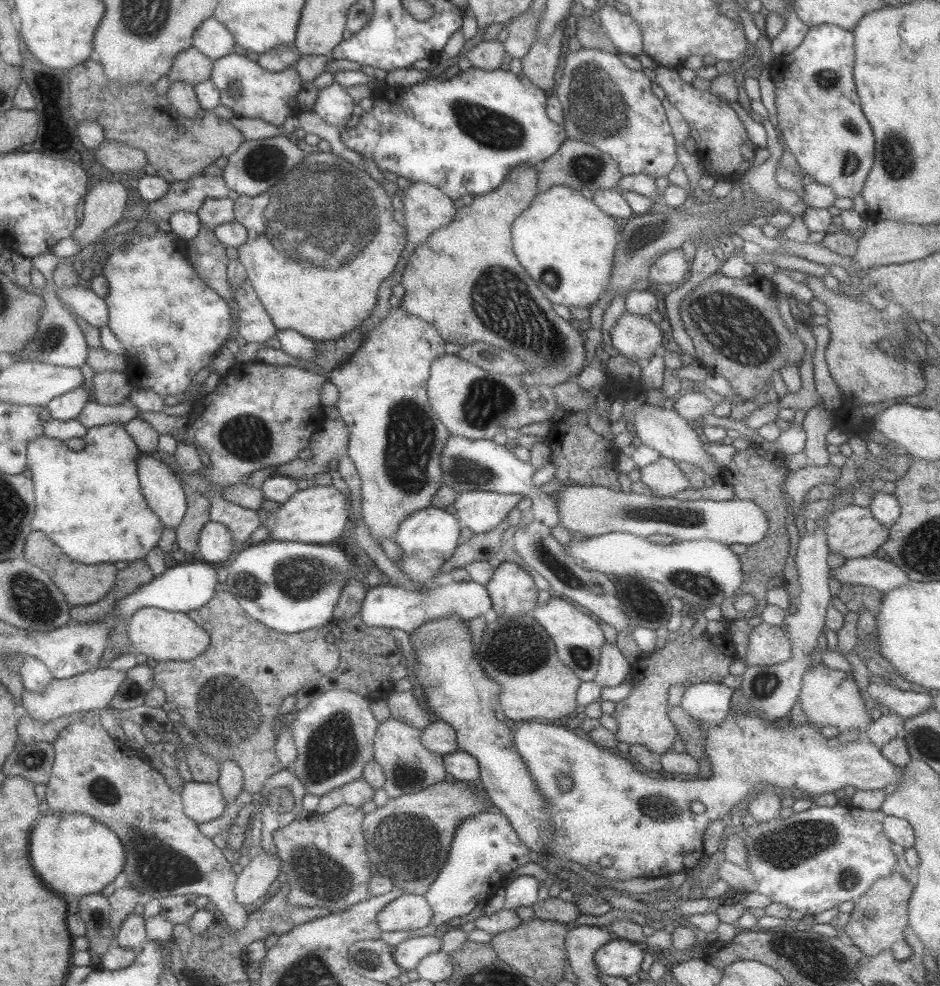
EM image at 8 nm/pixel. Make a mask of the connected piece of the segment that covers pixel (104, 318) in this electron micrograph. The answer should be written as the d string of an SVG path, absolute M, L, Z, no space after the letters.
M76 284L72 287L57 287L55 292L62 303L72 306L74 312L88 324L98 329L108 325L108 305L92 289Z

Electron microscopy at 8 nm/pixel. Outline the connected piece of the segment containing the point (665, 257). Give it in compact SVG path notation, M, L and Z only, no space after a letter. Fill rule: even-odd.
M682 248L666 251L656 259L649 272L649 279L659 284L676 284L688 275L688 258Z

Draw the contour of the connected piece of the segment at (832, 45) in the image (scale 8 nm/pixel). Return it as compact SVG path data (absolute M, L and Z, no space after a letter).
M818 24L818 26L809 27L804 40L792 50L790 53L785 53L779 55L775 58L774 63L771 65L769 72L771 73L772 81L775 85L775 96L777 105L777 117L778 117L778 133L784 135L782 137L782 142L785 148L787 148L794 157L796 157L796 162L798 162L801 170L804 170L809 176L810 180L818 182L820 184L826 184L834 188L837 196L840 198L854 198L857 194L862 192L864 184L870 171L872 170L875 152L874 152L874 136L872 136L872 128L868 124L868 120L864 118L862 114L862 108L860 108L860 98L857 94L857 87L855 86L854 79L854 33L852 31L847 31L845 28L840 28L835 24Z

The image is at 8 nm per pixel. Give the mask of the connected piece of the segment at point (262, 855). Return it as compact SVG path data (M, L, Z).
M261 848L258 855L251 859L240 874L237 875L234 894L236 901L246 906L264 896L272 882L282 871L282 862L276 853L270 855Z

